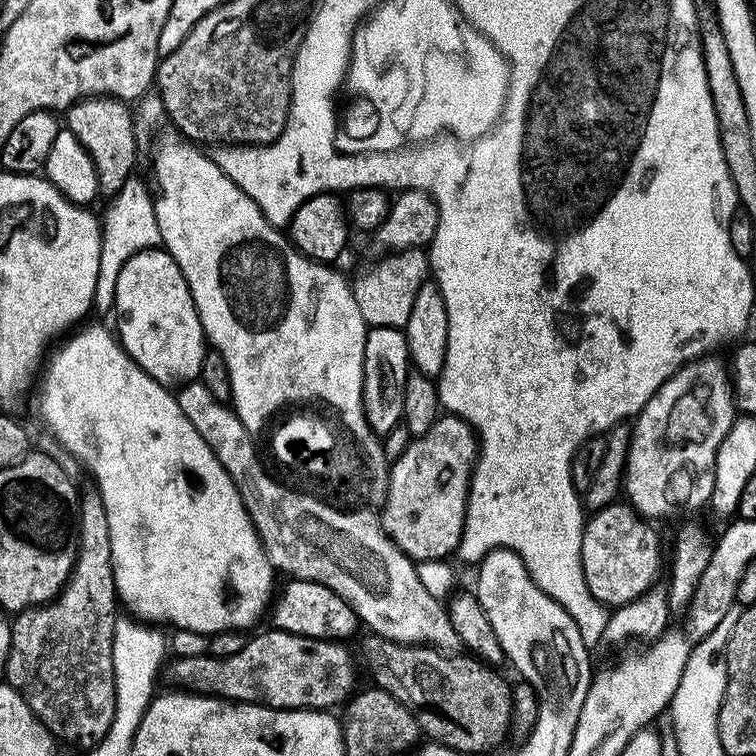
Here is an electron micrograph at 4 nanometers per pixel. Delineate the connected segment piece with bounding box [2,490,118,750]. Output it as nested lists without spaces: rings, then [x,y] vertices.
[[[89,490],[80,496],[80,531],[76,549],[76,564],[64,589],[55,600],[38,604],[25,612],[11,617],[12,633],[6,666],[2,670],[3,679],[30,706],[52,733],[57,741],[66,740],[80,748],[91,750],[110,730],[116,709],[116,679],[114,678],[114,630],[118,619],[118,597],[112,573],[112,547],[110,546],[110,526],[106,522],[106,506],[100,493]]]

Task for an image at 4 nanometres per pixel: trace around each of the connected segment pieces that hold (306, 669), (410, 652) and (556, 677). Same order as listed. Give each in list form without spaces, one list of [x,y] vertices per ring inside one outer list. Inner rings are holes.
[[[267,631],[248,638],[242,650],[229,656],[175,657],[166,668],[169,685],[201,696],[218,696],[237,704],[263,704],[266,708],[332,710],[353,695],[356,668],[343,643]]]
[[[368,634],[368,637],[366,637],[365,640],[361,642],[360,652],[362,655],[364,655],[364,664],[366,667],[368,667],[369,674],[372,675],[371,683],[373,685],[375,685],[375,687],[381,688],[382,690],[386,690],[386,694],[390,694],[394,698],[398,698],[398,702],[402,702],[402,706],[406,706],[406,710],[410,710],[410,714],[414,714],[414,718],[418,722],[418,726],[420,727],[421,733],[423,733],[423,735],[425,737],[427,737],[427,739],[429,741],[431,741],[431,743],[433,743],[433,744],[441,744],[442,746],[446,746],[453,753],[456,753],[456,752],[484,752],[487,750],[487,748],[492,748],[495,746],[495,744],[502,743],[504,740],[504,735],[506,735],[508,732],[508,727],[510,727],[510,726],[513,727],[513,724],[514,724],[514,709],[512,706],[513,685],[511,683],[507,684],[507,682],[504,681],[503,678],[500,677],[498,673],[496,673],[499,671],[497,671],[497,669],[495,667],[485,664],[484,661],[482,661],[482,660],[477,660],[476,657],[471,654],[463,654],[464,656],[452,656],[452,655],[456,655],[456,654],[449,654],[447,651],[441,650],[435,646],[425,646],[422,644],[400,644],[396,640],[387,640],[387,638],[385,638],[384,636],[378,636],[375,634]]]
[[[495,548],[485,554],[478,571],[474,595],[482,610],[486,610],[494,634],[498,634],[505,661],[516,667],[523,683],[531,685],[533,690],[540,688],[536,693],[538,710],[544,708],[544,704],[556,704],[556,696],[560,696],[560,704],[568,708],[568,700],[564,700],[568,688],[590,690],[594,675],[593,657],[584,660],[590,648],[582,642],[574,618],[538,588],[520,555],[509,548]]]

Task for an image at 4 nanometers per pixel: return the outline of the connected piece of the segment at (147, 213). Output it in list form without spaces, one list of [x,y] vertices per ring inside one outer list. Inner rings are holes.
[[[133,174],[122,186],[122,190],[111,193],[108,209],[105,210],[100,229],[100,257],[98,258],[98,282],[92,303],[95,311],[113,311],[116,303],[118,274],[129,258],[142,250],[161,247],[156,201],[153,193],[140,182],[139,175]]]

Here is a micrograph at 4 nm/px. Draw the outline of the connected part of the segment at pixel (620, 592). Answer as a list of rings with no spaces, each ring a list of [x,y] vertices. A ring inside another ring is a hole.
[[[613,502],[587,517],[582,534],[581,564],[586,586],[598,603],[619,606],[634,602],[657,583],[660,572],[660,540],[645,517],[626,502]],[[624,532],[636,544],[628,544],[624,552],[615,552],[608,544],[616,544]]]

